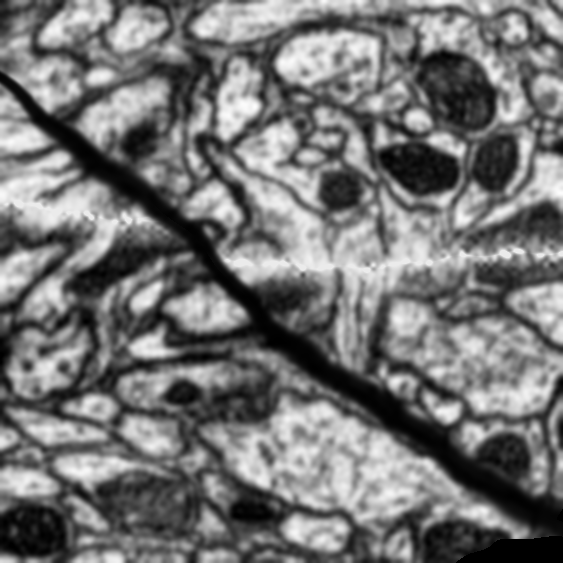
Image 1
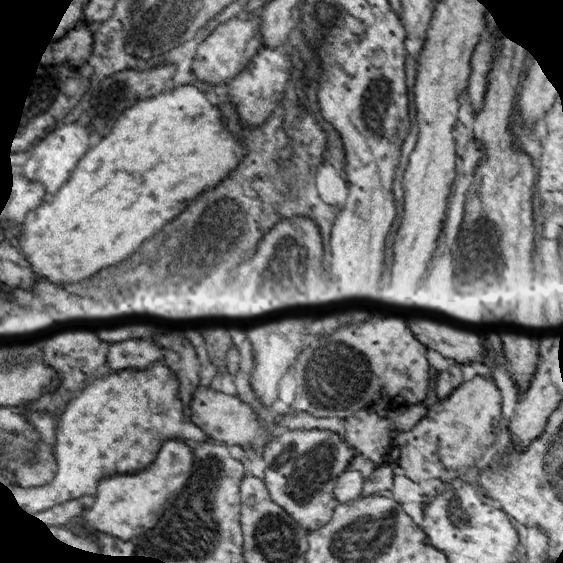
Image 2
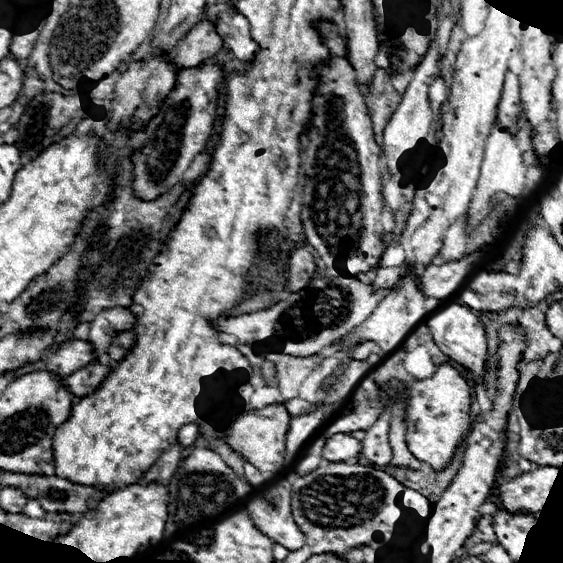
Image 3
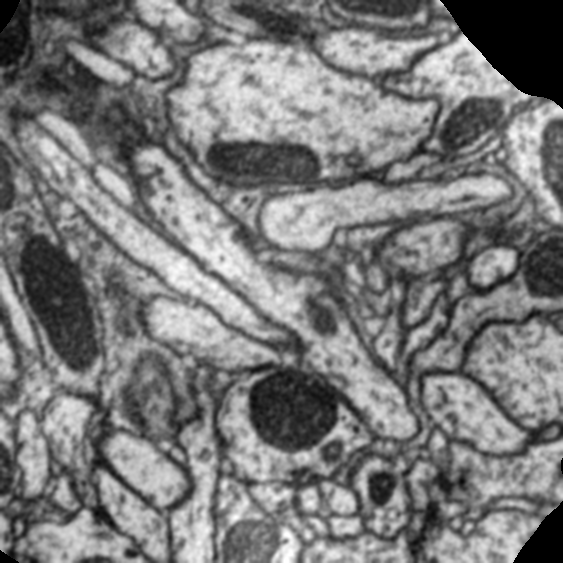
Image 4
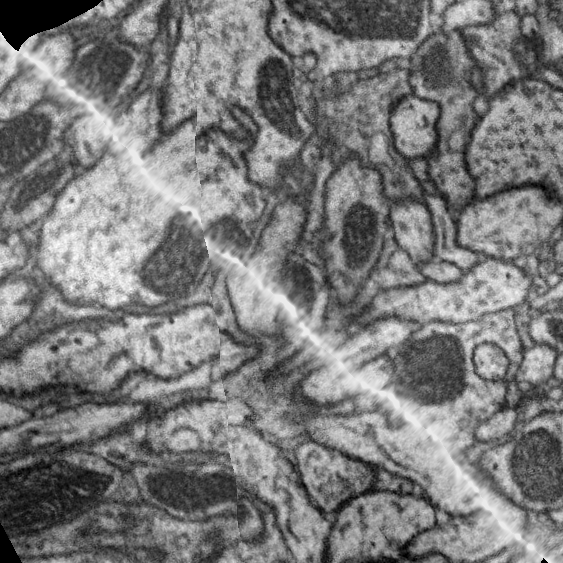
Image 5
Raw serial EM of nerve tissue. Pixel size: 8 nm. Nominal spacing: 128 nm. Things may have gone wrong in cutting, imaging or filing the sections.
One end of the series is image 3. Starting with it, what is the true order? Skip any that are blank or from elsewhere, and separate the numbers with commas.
3, 1, 2, 4, 5

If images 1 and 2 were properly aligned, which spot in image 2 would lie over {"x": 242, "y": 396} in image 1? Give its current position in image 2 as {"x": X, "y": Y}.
{"x": 193, "y": 167}

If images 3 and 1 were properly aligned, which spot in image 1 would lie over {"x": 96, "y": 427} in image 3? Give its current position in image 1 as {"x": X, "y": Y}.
{"x": 492, "y": 388}

